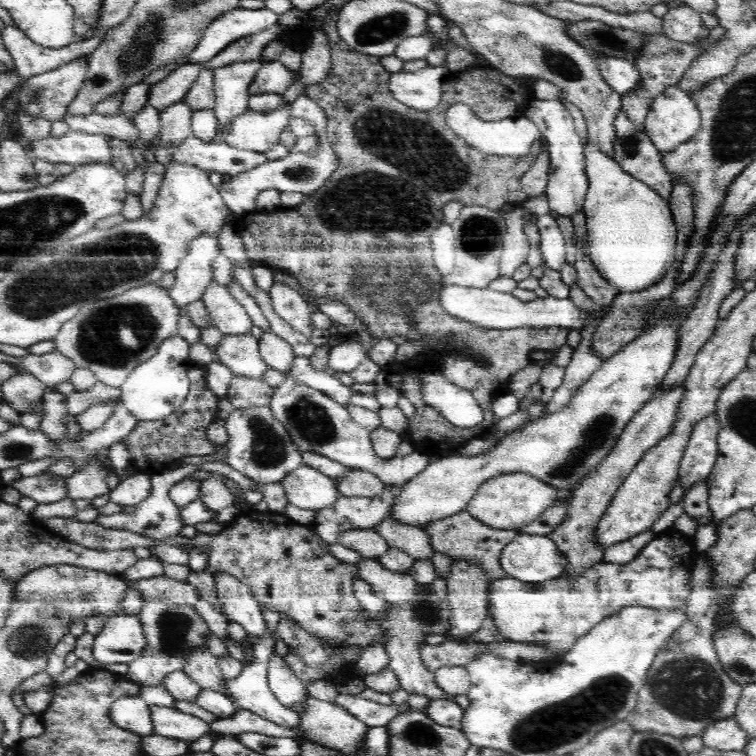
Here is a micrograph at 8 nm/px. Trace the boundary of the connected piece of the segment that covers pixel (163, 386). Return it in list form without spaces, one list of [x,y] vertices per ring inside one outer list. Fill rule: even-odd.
[[[179,334],[174,335],[162,341],[155,355],[141,362],[122,383],[119,400],[138,421],[166,418],[186,400],[191,385],[188,371],[194,367],[189,350],[188,342]]]

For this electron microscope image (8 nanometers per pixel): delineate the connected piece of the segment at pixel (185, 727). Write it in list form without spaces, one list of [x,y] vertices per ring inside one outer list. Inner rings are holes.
[[[150,705],[150,713],[152,713],[153,732],[168,738],[192,743],[210,732],[209,721],[184,714],[175,706],[170,708]]]

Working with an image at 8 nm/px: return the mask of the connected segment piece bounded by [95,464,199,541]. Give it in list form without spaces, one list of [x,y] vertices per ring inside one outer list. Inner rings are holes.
[[[184,465],[172,469],[170,467],[164,468],[159,473],[151,474],[152,494],[148,496],[147,500],[140,502],[133,506],[134,512],[116,512],[111,516],[99,516],[95,523],[100,524],[108,529],[121,529],[134,532],[146,536],[146,538],[156,539],[158,541],[164,538],[171,538],[171,536],[180,535],[183,528],[183,521],[181,518],[181,508],[178,507],[169,496],[170,488],[173,486],[173,482],[178,483],[186,478],[189,478],[192,473],[199,470],[199,465]]]

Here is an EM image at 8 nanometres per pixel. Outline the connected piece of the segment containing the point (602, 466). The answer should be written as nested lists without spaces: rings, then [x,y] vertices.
[[[683,382],[664,390],[658,387],[654,396],[645,402],[642,408],[630,419],[622,431],[615,447],[600,462],[593,473],[583,479],[574,489],[569,515],[547,536],[567,557],[566,570],[558,577],[575,579],[585,572],[585,568],[604,562],[604,549],[596,541],[595,529],[606,508],[624,479],[632,472],[643,454],[669,434],[677,421],[679,404],[683,398]]]

